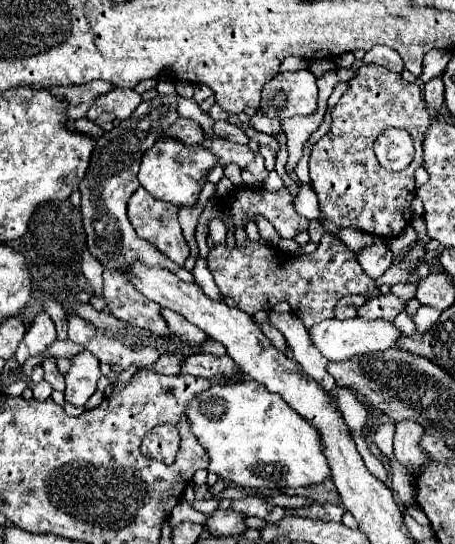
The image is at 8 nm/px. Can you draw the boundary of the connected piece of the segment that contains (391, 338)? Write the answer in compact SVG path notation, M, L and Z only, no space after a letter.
M355 317L355 319L327 319L315 327L311 327L309 331L313 345L329 359L329 361L345 361L353 355L365 355L365 353L377 353L377 351L385 351L389 347L395 347L401 331L393 325L393 321L383 321L383 319L363 319L363 317Z

